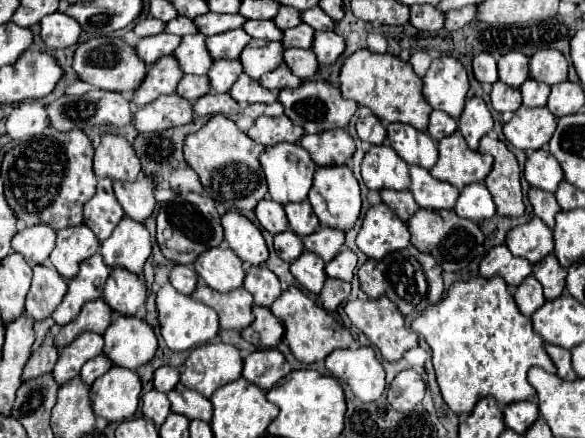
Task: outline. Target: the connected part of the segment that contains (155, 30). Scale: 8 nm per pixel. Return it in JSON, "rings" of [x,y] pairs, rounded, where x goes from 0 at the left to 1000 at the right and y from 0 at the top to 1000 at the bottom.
{"rings":[[[253,37],[250,46],[239,46],[239,50],[232,55],[229,78],[232,78],[232,82],[239,82],[239,87],[246,87],[246,82],[274,78],[274,73],[280,73],[280,64],[284,64],[284,55],[280,55],[277,46],[263,46],[260,37]]]}

